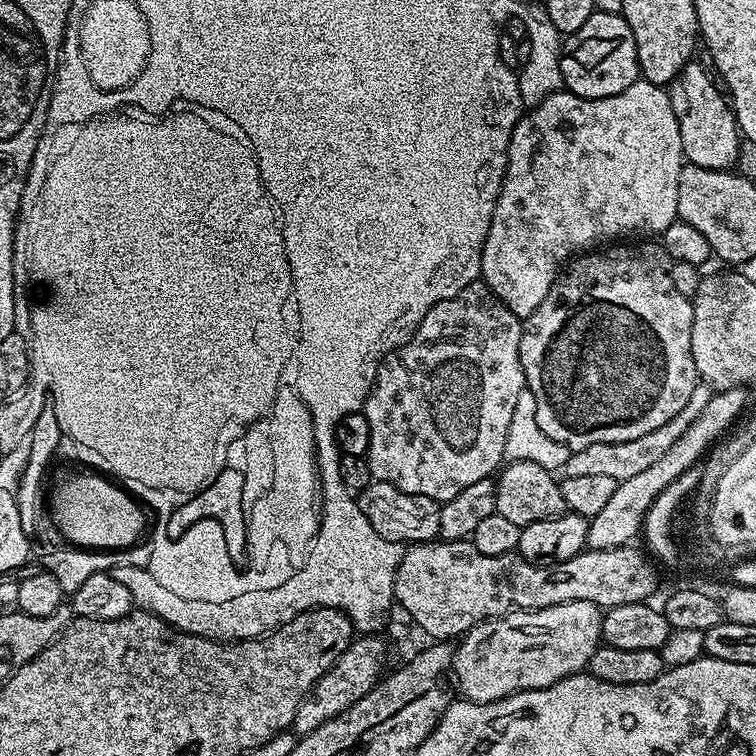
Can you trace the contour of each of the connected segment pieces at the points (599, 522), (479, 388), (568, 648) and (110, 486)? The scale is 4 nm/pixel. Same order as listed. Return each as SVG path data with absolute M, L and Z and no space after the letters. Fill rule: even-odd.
M730 387L713 393L710 402L690 424L686 433L682 434L682 438L678 438L654 465L639 474L634 474L634 478L619 481L613 487L606 506L588 521L587 547L591 550L610 550L631 545L635 541L632 539L641 535L649 506L659 493L686 470L697 465L716 441L741 417L741 411L748 400L748 391L747 387Z
M487 286L463 288L452 300L438 302L428 311L426 318L422 318L415 334L402 347L394 349L382 361L380 369L376 372L376 380L364 400L362 411L366 422L370 424L370 446L366 459L373 480L386 482L390 486L394 486L399 492L418 494L437 502L443 502L454 498L454 494L462 494L462 490L466 490L466 486L471 486L473 482L489 479L505 463L506 430L510 430L510 417L514 415L518 394L526 387L522 362L520 361L521 327L521 317L515 316Z
M566 602L475 624L459 637L452 654L450 672L459 695L485 704L515 692L554 686L562 678L585 671L594 650L602 644L601 617L602 610L594 602Z
M103 474L88 475L92 476L72 476L57 486L56 493L50 496L50 516L52 512L61 534L68 539L65 541L69 545L89 550L128 550L128 547L144 532L145 509L131 492L124 491L109 477Z

